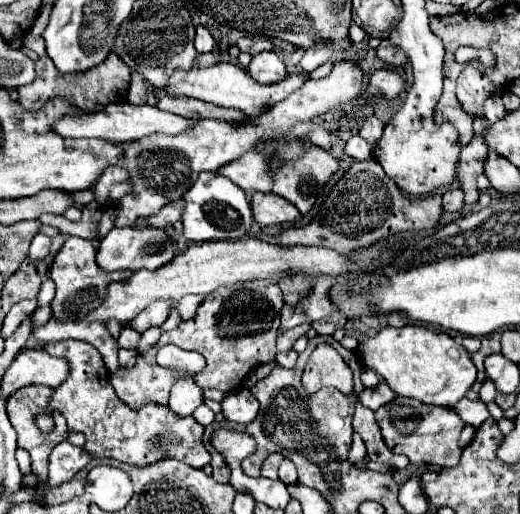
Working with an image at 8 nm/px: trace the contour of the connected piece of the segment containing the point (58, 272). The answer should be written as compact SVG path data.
M69 237L61 247L61 251L55 255L55 261L51 265L51 279L55 281L55 287L57 287L57 293L53 299L53 317L71 321L71 317L79 315L79 311L91 311L91 303L95 301L95 297L103 295L103 287L107 287L107 283L129 279L133 275L133 271L105 273L101 267L97 267L95 255L97 251L93 249L93 243L81 237Z

